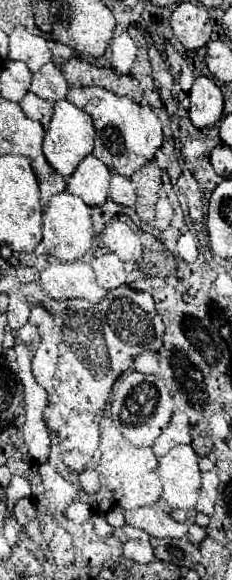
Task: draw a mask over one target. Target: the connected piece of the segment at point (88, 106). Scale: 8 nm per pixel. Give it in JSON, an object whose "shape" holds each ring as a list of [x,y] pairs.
{"shape":[[[72,86],[66,98],[92,116],[96,126],[96,148],[92,154],[100,158],[110,172],[128,178],[142,164],[152,160],[162,146],[162,124],[150,106],[132,102],[98,86]]]}

